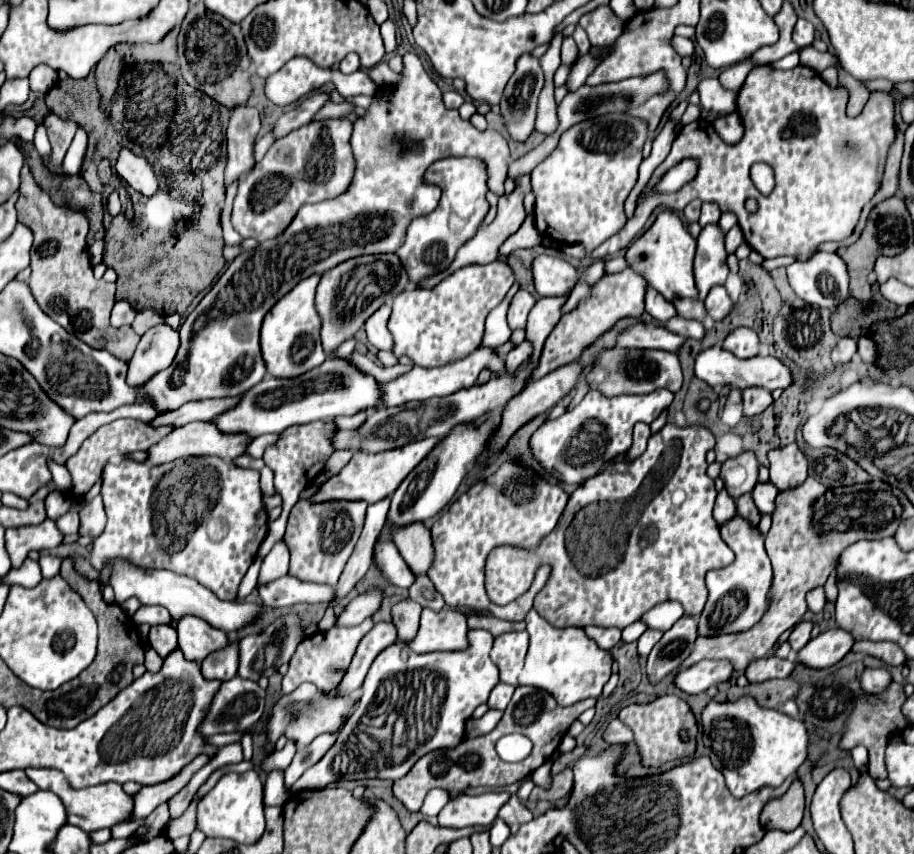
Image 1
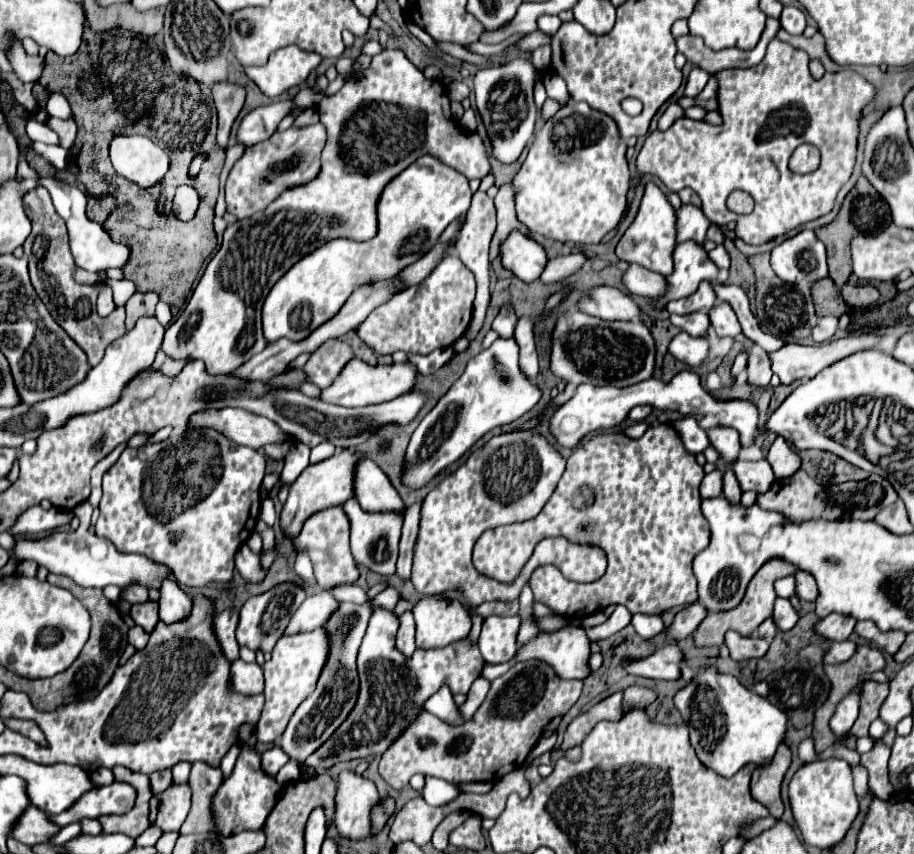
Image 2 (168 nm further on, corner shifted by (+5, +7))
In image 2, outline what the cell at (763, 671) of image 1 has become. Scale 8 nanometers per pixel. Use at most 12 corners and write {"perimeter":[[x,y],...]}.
{"perimeter":[[729,630],[725,646],[733,660],[761,658],[769,642]]}

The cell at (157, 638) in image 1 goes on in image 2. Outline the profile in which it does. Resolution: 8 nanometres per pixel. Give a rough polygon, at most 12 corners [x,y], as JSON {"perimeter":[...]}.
{"perimeter":[[157,602],[131,606],[131,618],[145,632],[155,628]]}

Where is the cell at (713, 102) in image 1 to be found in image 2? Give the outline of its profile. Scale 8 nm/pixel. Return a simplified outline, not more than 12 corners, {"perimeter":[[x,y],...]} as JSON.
{"perimeter":[[693,68],[685,84],[685,96],[699,96],[709,74]]}

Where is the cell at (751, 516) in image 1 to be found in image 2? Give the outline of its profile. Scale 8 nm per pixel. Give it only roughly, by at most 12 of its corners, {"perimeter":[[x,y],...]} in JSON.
{"perimeter":[[733,470],[723,472],[723,496],[739,502],[741,488]]}

